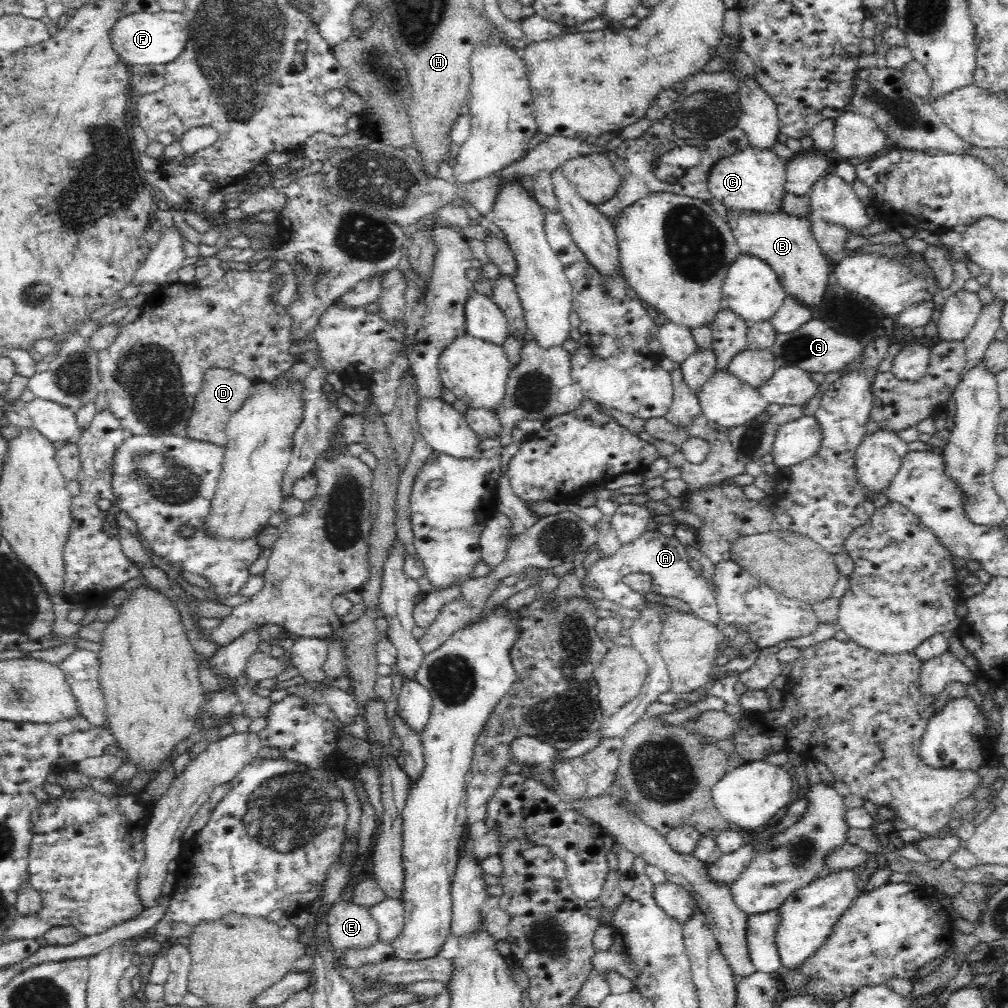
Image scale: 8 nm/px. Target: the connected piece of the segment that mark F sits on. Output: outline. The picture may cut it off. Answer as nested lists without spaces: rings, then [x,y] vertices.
[[[164,10],[157,14],[133,13],[123,16],[116,22],[116,26],[112,27],[110,39],[112,49],[129,66],[166,65],[176,60],[188,43],[188,20],[183,13]]]

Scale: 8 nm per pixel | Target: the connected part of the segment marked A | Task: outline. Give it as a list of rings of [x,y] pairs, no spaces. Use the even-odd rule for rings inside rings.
[[[658,530],[642,534],[640,538],[628,544],[623,544],[614,556],[606,556],[594,562],[583,578],[584,586],[593,586],[602,590],[603,598],[616,602],[620,606],[641,610],[645,604],[644,593],[634,591],[624,583],[624,576],[628,574],[650,574],[652,577],[651,590],[662,596],[674,596],[684,600],[696,617],[714,626],[720,626],[719,608],[715,594],[708,585],[708,580],[700,571],[690,568],[685,544],[678,541],[674,535],[671,538],[664,536]]]

